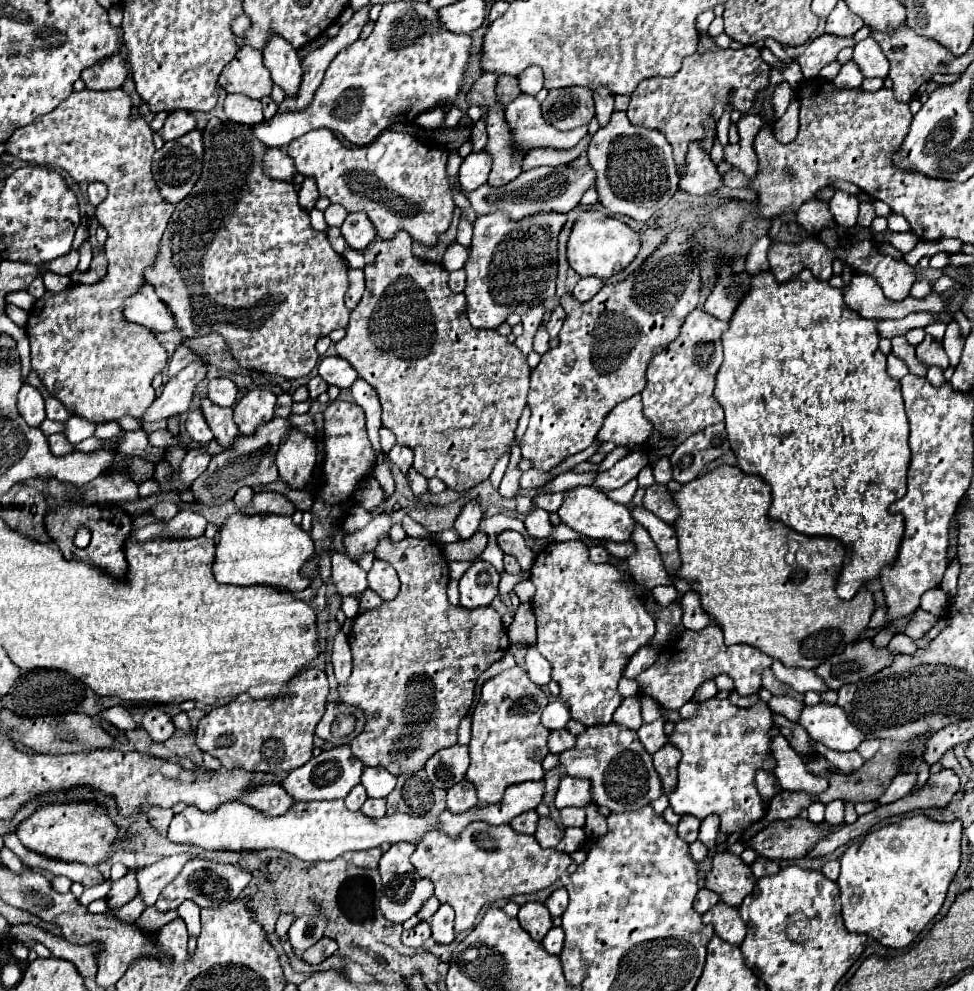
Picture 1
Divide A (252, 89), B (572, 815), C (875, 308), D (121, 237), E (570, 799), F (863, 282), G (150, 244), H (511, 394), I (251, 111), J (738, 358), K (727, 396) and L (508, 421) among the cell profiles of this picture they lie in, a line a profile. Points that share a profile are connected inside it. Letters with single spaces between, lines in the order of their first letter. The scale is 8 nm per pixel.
A
B
C F
D G
E
H L
I
J K

